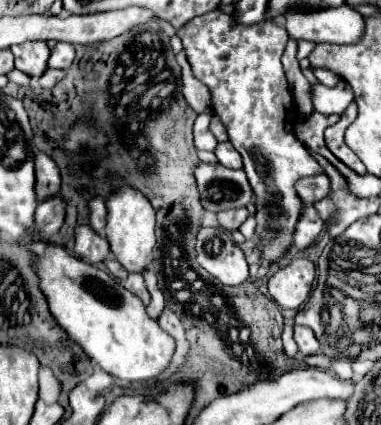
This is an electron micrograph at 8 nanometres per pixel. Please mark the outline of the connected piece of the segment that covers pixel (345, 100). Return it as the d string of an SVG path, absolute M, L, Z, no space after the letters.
M338 81L338 85L332 89L314 83L310 85L310 95L312 95L314 111L320 113L342 113L348 107L348 103L352 103L354 99L352 89L348 87L346 81Z

